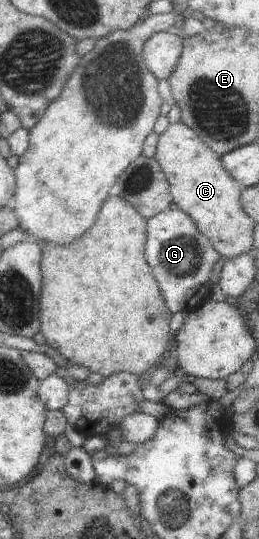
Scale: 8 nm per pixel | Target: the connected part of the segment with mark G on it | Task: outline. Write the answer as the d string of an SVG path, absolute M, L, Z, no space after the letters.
M167 210L147 220L146 259L170 314L194 310L211 297L210 273L220 255L185 212Z

